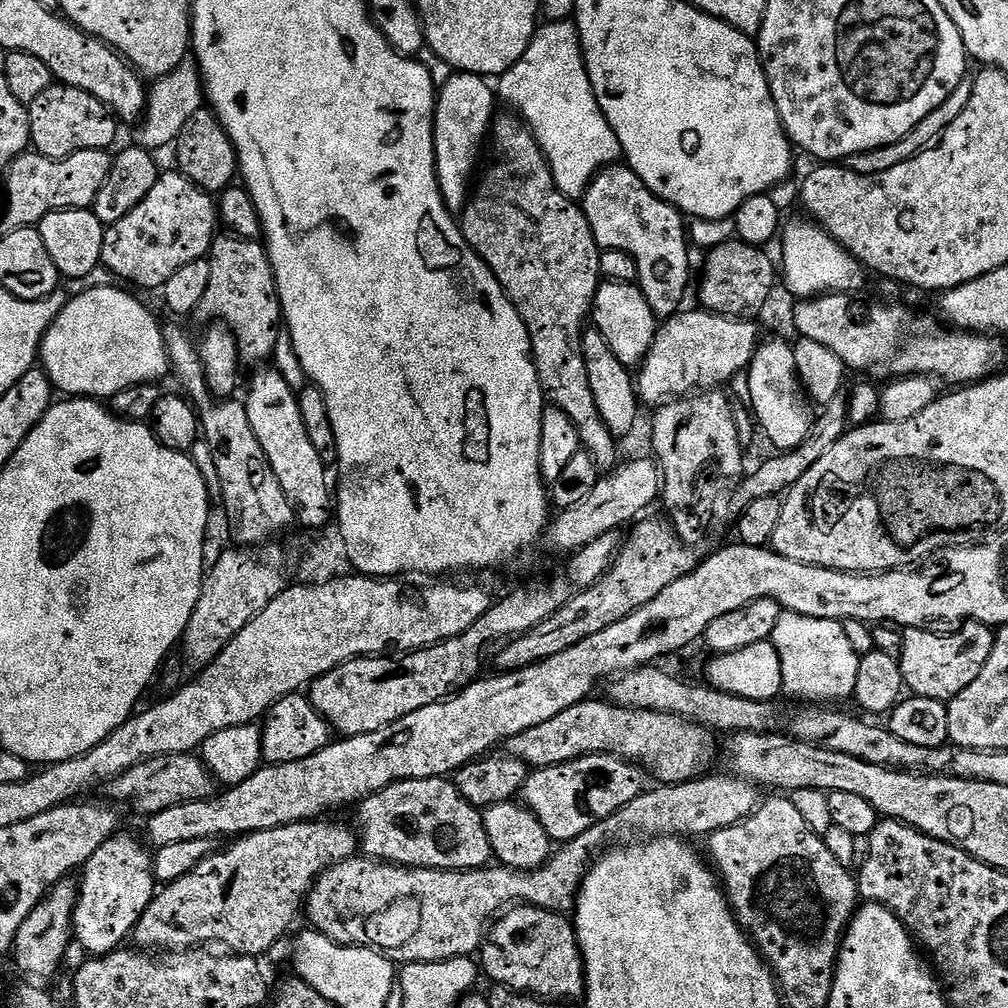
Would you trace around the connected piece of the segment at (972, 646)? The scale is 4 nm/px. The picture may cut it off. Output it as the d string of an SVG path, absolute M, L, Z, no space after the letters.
M973 623L961 628L964 629L953 636L939 636L928 626L903 629L904 646L899 661L905 689L911 695L947 702L962 694L982 674L982 666L986 666L996 645L996 632L987 624Z

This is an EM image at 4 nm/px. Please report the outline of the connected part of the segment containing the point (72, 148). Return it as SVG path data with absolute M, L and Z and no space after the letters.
M53 83L46 94L34 98L27 109L32 135L31 147L51 160L65 160L70 158L70 154L78 154L82 150L108 150L116 140L117 117L102 102L98 102L98 98L69 84Z

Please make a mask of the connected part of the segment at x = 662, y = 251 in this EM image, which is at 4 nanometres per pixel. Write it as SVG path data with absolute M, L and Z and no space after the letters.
M609 166L599 171L584 191L582 207L601 250L622 250L630 254L630 258L634 258L638 266L638 286L646 302L650 302L653 314L657 318L667 318L681 311L685 307L684 295L688 292L688 271L692 268L688 261L690 241L686 235L686 220L682 213L673 204L654 195L642 182L642 178L638 178L638 174L634 174L627 166Z

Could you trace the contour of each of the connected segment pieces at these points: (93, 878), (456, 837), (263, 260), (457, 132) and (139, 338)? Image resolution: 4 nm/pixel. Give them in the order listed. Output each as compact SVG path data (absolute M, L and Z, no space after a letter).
M114 835L98 846L83 866L84 877L78 880L79 896L73 911L72 932L75 943L80 943L93 957L117 951L123 945L120 943L135 933L136 923L158 891L153 853L141 844L132 836Z
M451 779L396 780L358 805L358 840L365 857L379 858L402 868L439 868L442 872L470 872L493 859L481 809L466 802Z
M220 234L212 241L208 265L210 286L206 286L206 294L202 294L198 315L208 320L204 322L228 325L236 335L240 358L245 365L271 361L274 346L282 334L282 313L267 247L260 240Z
M456 72L442 84L438 92L434 122L436 177L440 179L442 198L449 212L453 214L459 213L470 199L470 181L477 171L476 159L480 156L480 147L483 144L485 147L489 139L494 113L497 111L495 108L498 96L493 85L491 88L488 84L491 83L483 76Z
M123 287L88 288L73 295L68 305L54 318L40 344L39 363L48 374L53 389L68 398L111 398L130 386L156 384L170 372L168 351L162 324L140 300L135 300Z

